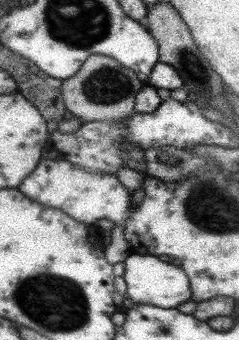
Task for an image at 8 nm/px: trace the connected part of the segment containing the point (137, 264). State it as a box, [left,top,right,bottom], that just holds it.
[122,253,189,308]

